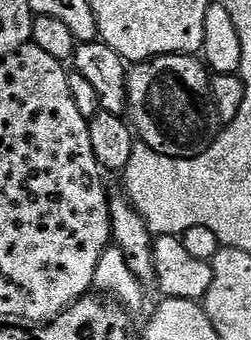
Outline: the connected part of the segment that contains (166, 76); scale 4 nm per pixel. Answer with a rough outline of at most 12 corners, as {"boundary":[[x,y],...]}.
{"boundary":[[205,61],[131,65],[137,141],[195,158],[220,133]]}

